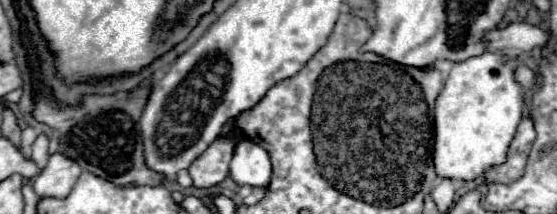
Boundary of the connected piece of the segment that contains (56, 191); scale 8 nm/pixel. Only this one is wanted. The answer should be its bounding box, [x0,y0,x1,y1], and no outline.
[33,153,81,197]

